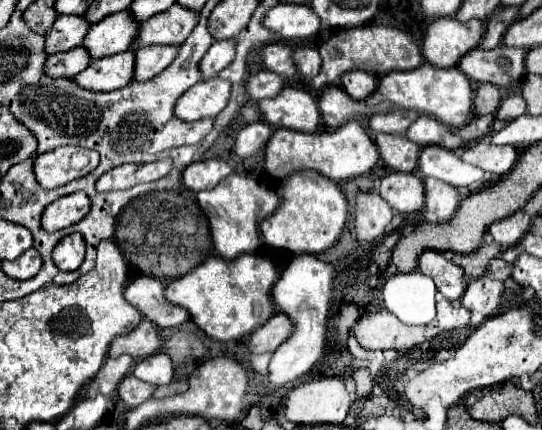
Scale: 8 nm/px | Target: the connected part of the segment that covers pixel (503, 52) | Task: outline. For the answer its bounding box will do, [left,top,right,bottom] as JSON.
[459,43,525,87]

